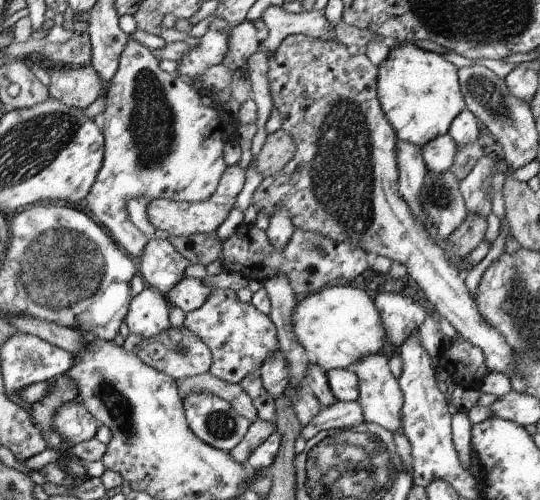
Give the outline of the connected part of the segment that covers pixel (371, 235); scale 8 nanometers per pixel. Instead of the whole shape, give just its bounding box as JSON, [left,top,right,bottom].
[252,34,519,379]

